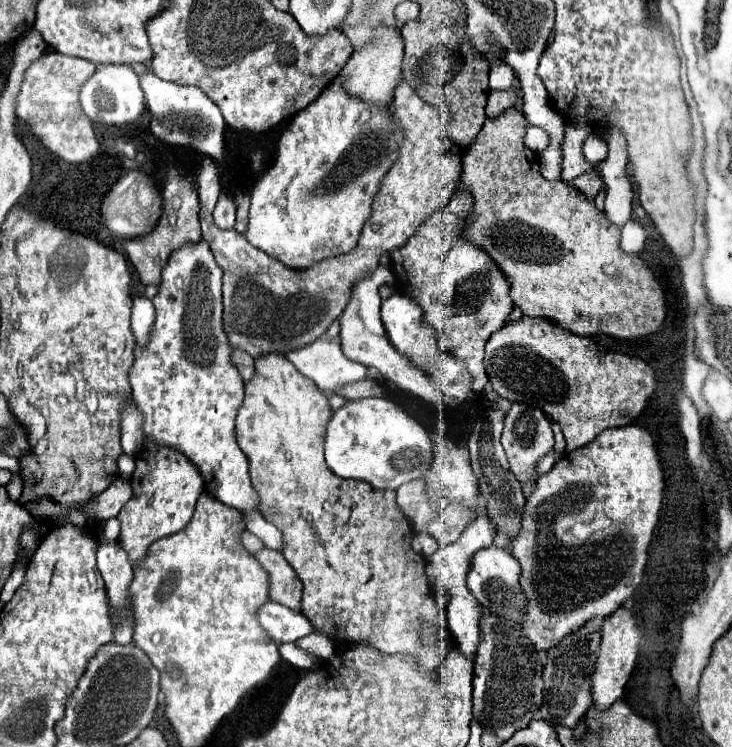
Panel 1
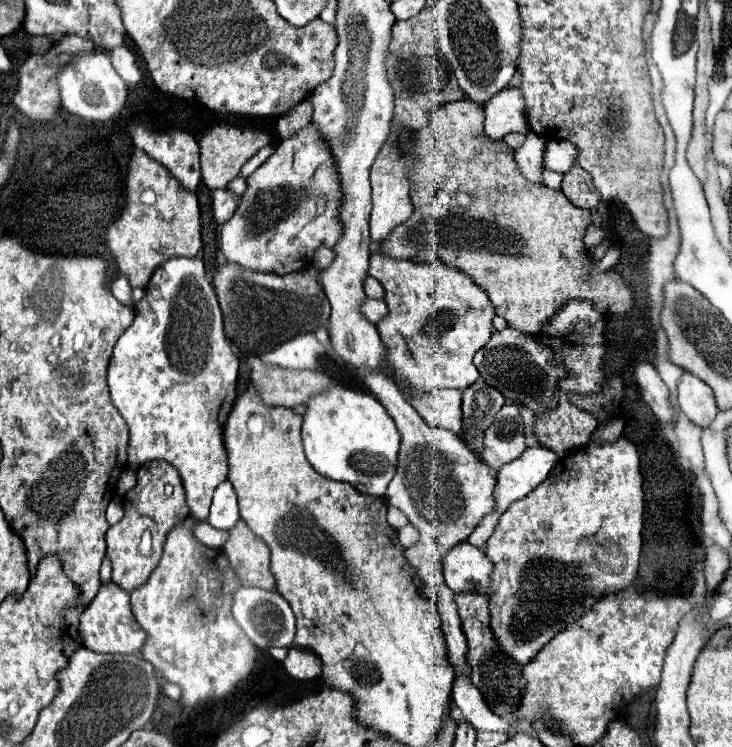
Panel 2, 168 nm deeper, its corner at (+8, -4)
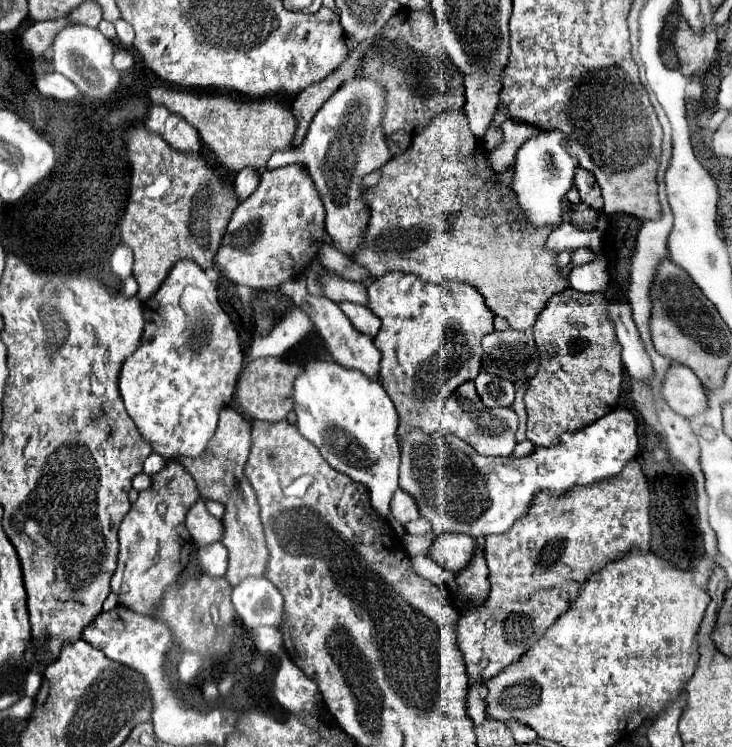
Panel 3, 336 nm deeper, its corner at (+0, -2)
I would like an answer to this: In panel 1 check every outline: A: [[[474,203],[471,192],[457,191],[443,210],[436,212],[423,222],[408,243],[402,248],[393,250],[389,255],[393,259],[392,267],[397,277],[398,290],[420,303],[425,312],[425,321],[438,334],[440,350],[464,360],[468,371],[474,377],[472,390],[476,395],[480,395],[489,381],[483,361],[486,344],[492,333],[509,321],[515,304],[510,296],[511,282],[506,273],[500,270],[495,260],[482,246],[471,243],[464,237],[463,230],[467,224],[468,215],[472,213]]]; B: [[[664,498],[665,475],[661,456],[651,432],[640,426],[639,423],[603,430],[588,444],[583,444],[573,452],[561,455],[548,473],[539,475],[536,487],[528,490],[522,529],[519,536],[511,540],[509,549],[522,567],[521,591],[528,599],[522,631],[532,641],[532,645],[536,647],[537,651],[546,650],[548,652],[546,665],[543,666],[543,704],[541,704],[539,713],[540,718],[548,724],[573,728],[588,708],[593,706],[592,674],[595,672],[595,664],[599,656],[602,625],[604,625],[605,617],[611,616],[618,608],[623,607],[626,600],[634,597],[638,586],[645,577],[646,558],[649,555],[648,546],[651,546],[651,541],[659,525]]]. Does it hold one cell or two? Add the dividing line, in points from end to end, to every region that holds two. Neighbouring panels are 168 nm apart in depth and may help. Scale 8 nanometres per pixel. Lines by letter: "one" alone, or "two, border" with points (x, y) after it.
A: one
B: two, border (604, 617), (597, 616), (584, 622), (566, 633), (546, 650)

